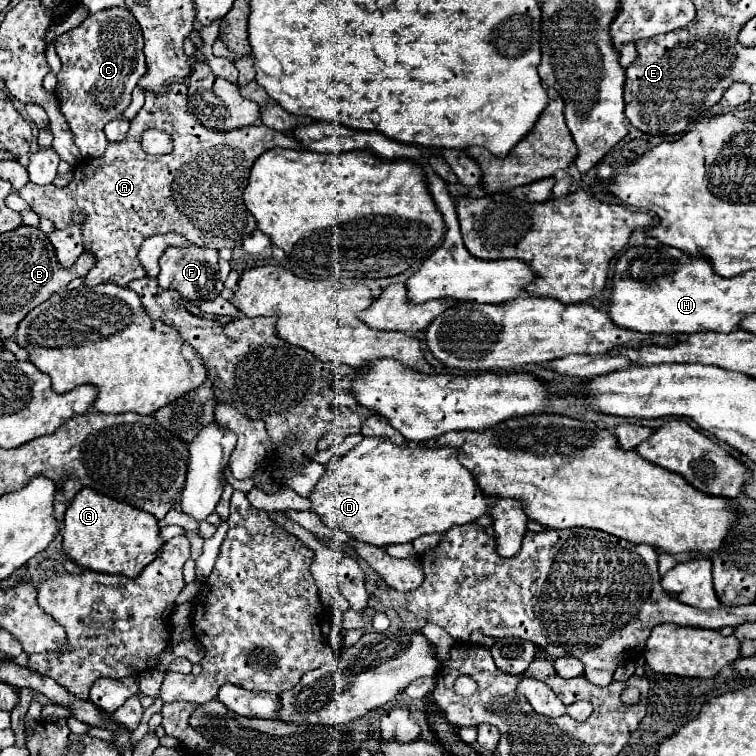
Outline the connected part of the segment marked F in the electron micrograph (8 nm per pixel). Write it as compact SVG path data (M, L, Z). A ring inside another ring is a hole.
M189 244L185 246L169 246L163 256L159 258L159 276L157 282L161 288L175 288L181 296L189 300L215 300L221 290L223 282L219 280L219 252L213 248L201 248Z

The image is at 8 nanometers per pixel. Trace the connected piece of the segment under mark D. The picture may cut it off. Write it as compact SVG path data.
M371 436L351 448L347 454L335 456L325 468L327 474L309 496L313 502L313 512L317 512L331 528L347 532L355 540L369 542L373 546L413 542L425 534L445 534L453 526L469 524L479 516L489 514L493 502L497 500L487 496L477 482L473 482L473 474L459 464L457 450L453 450L453 446L429 448L423 442L407 442L405 446L397 446L387 436Z

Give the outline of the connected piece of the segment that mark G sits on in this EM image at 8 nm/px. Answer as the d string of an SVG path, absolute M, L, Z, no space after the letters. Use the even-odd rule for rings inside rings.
M89 488L77 492L69 502L63 526L63 554L77 566L95 572L125 574L133 578L157 558L163 546L159 536L159 520L155 516Z

